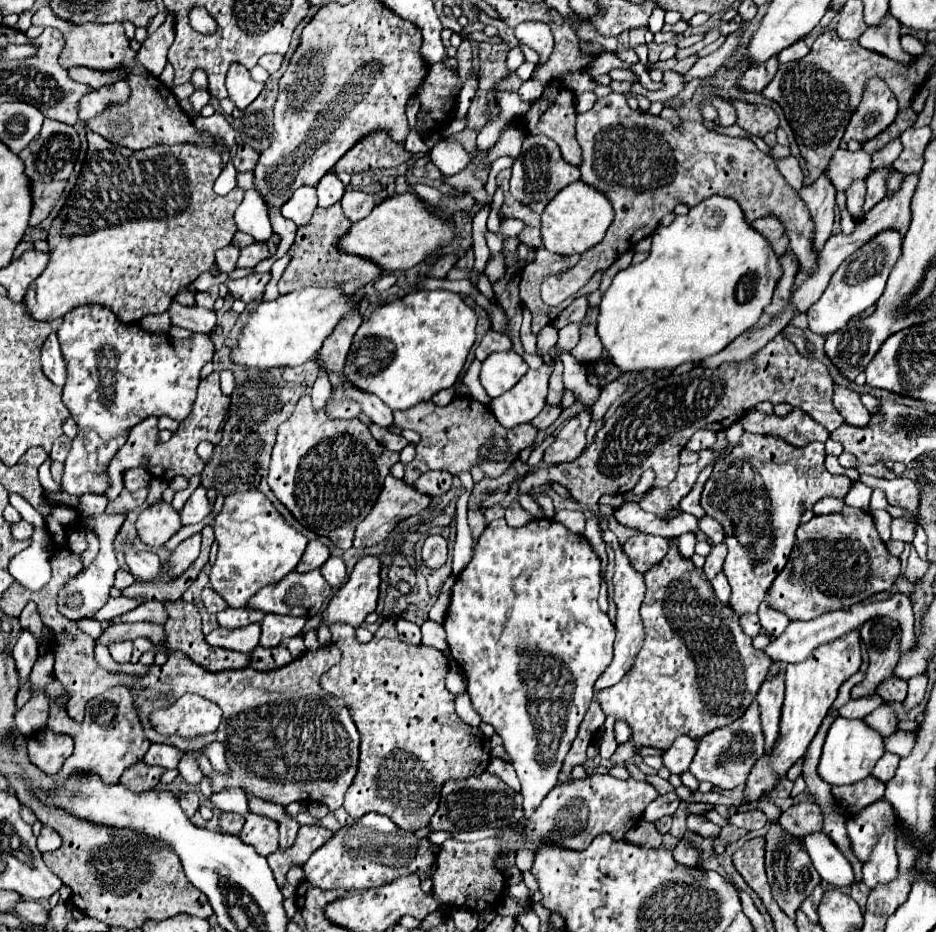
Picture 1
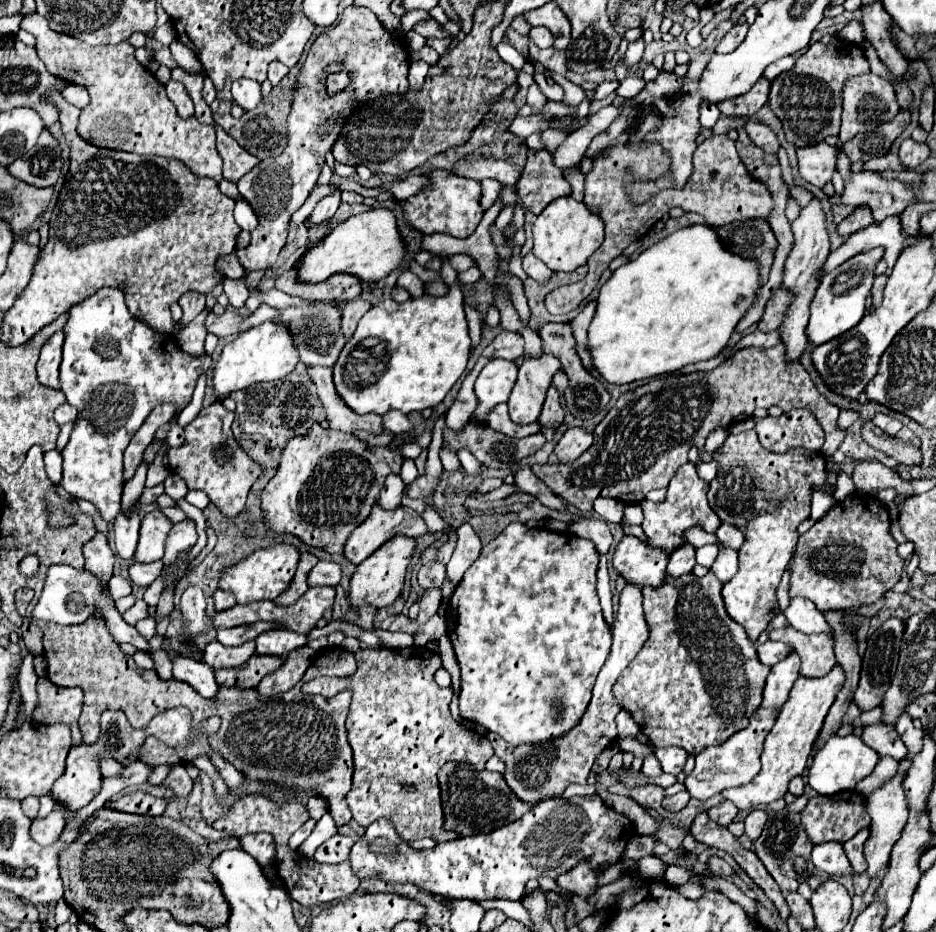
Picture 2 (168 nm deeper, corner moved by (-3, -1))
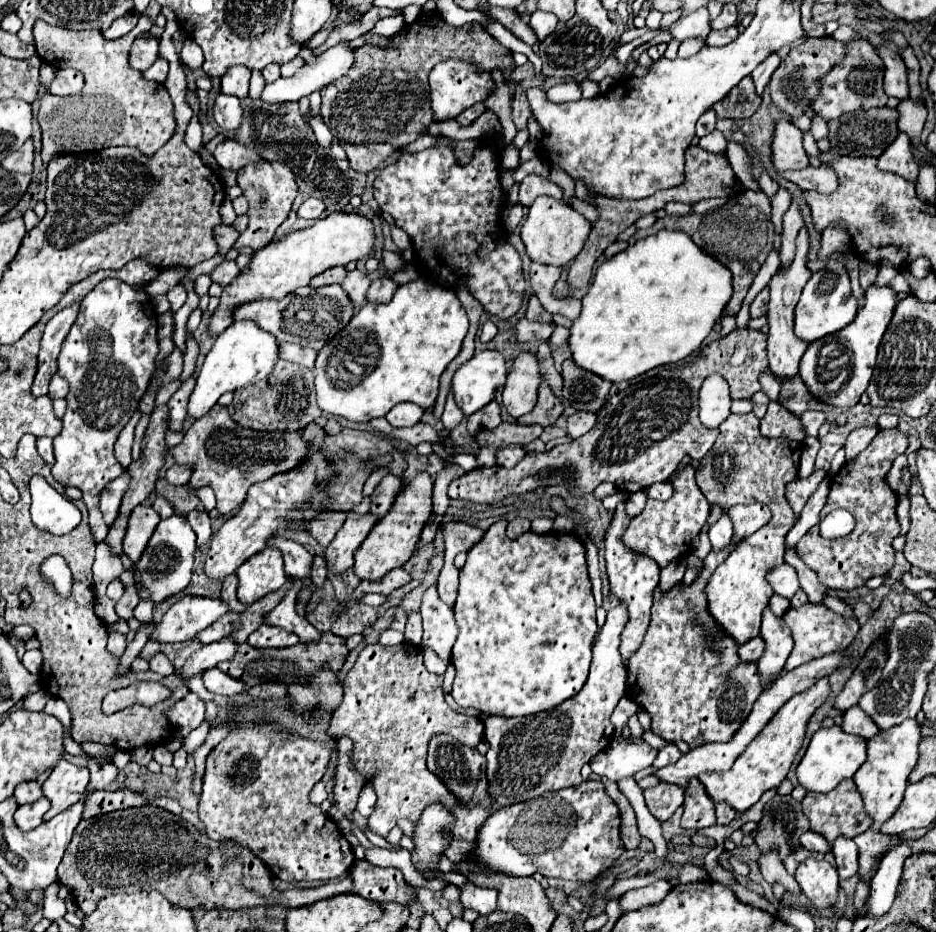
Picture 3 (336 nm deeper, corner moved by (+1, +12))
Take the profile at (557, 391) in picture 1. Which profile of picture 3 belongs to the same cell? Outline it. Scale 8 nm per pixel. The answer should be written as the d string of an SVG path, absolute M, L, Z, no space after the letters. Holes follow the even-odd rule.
M543 381L539 385L539 397L537 397L537 405L531 413L523 415L519 419L521 425L543 425L543 427L549 427L553 425L563 413L563 405L561 401L553 395L553 391L549 389L549 385Z

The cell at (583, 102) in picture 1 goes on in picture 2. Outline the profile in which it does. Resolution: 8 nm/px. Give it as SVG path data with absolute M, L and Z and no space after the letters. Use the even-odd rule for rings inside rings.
M603 82L603 84L599 84L599 86L595 88L593 96L591 96L591 102L593 102L593 100L603 100L603 98L607 98L611 92L615 92L617 86L619 86L619 82Z

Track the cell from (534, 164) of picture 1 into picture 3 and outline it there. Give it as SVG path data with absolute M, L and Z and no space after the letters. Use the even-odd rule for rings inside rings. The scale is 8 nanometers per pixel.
M527 175L523 179L523 183L519 185L519 203L523 207L531 207L533 201L537 197L541 197L541 195L547 195L547 197L553 197L553 199L561 199L563 191L553 181L547 181L547 179L537 177L537 175Z

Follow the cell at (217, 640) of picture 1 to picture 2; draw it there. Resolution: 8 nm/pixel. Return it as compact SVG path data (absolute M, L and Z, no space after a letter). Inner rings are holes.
M213 640L207 644L205 648L205 664L209 664L211 668L231 668L231 666L241 666L243 662L247 662L251 656L255 654L255 642L245 642L241 646L223 646L221 642Z

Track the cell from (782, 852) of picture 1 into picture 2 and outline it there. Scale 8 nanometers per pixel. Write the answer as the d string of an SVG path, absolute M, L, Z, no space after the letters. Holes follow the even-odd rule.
M779 810L769 816L763 828L763 834L755 840L753 850L759 856L759 860L763 862L763 866L769 870L773 880L779 884L783 896L787 896L789 892L795 892L799 884L807 880L807 876L811 876L811 870L815 870L811 862L811 848L813 844L801 826L801 816L787 812L787 810Z

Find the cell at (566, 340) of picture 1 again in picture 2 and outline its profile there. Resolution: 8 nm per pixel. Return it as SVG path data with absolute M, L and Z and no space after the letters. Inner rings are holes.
M555 356L525 358L509 398L509 416L515 424L531 424L539 418L547 388L557 372L561 372L561 362Z

